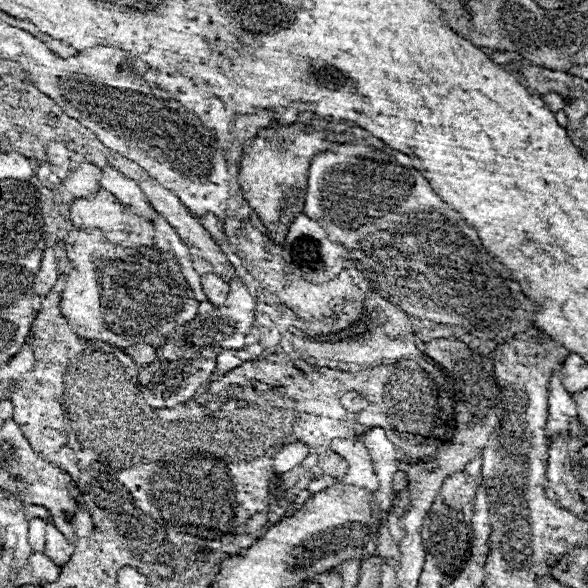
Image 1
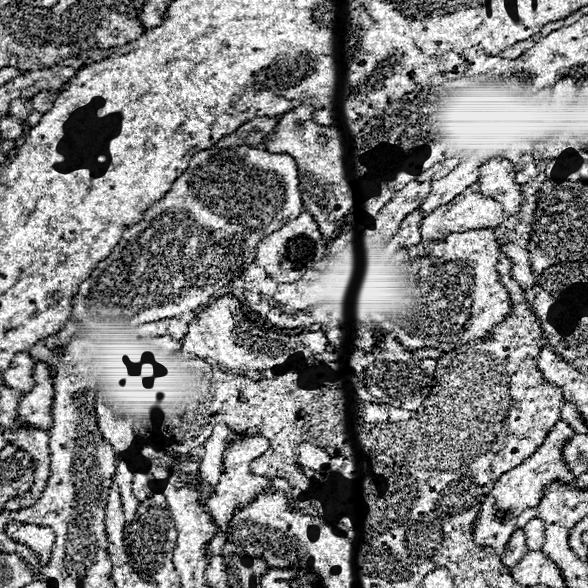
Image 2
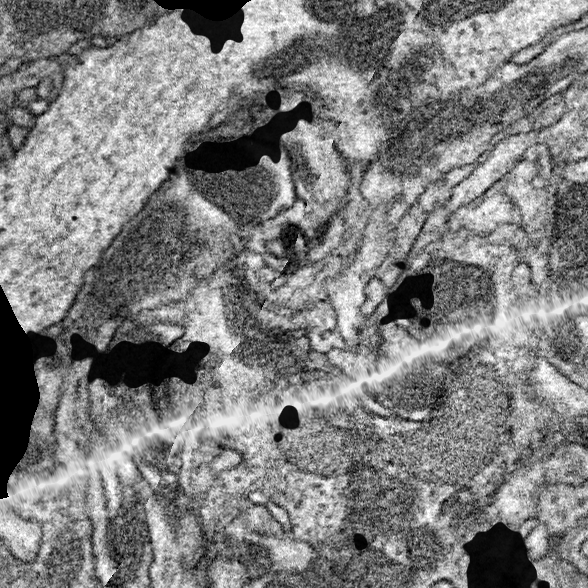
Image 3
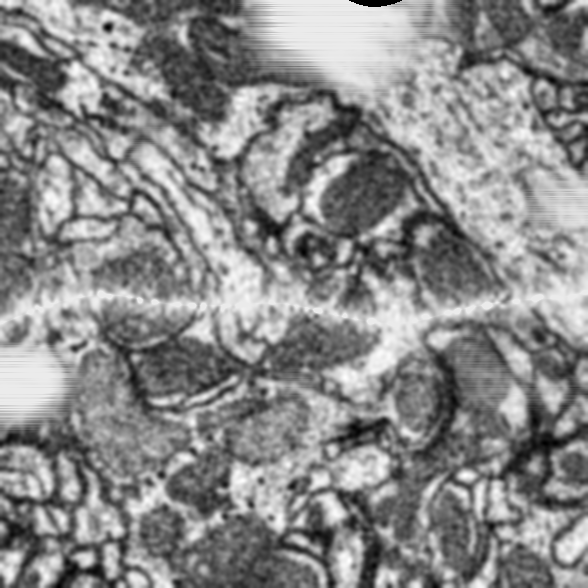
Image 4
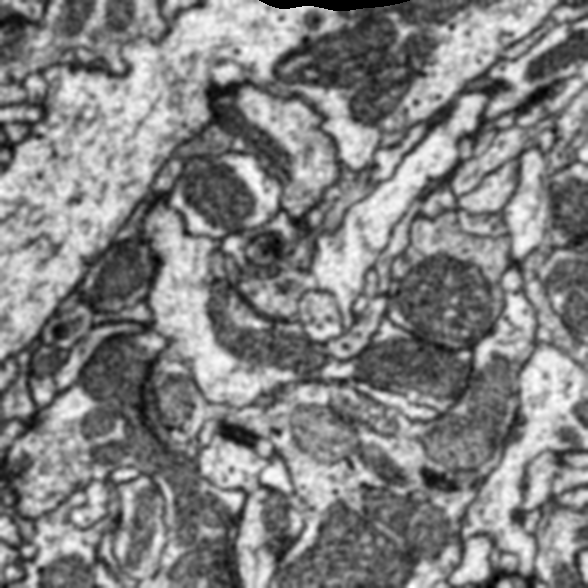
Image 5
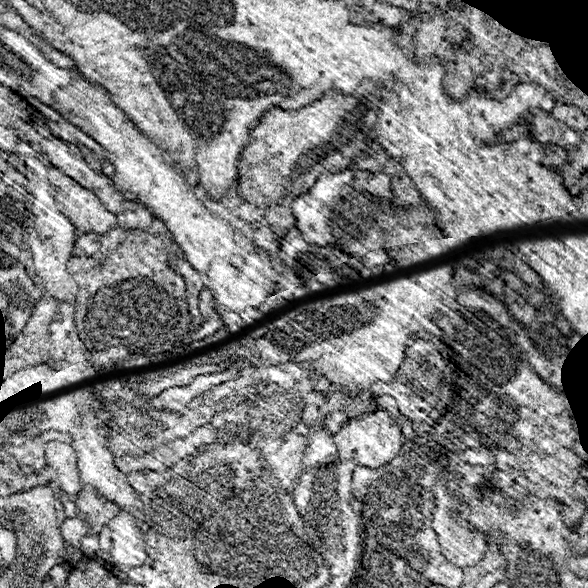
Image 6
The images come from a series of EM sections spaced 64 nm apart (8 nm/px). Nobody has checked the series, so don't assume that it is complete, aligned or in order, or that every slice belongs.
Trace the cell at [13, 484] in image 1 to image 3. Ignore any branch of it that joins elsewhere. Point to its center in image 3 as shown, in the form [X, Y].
[511, 503]

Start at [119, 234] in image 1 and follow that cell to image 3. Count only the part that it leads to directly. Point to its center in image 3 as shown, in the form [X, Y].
[482, 216]

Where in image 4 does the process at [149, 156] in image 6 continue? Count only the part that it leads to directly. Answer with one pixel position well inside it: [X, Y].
[241, 277]

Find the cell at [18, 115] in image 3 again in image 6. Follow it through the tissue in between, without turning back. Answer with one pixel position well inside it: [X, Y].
[553, 155]

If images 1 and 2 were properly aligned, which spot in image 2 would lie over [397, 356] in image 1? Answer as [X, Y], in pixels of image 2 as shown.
[202, 355]

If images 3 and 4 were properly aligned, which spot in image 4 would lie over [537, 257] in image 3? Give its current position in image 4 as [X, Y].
[48, 252]

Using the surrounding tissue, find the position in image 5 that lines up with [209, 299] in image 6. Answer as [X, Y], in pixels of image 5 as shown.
[367, 279]

